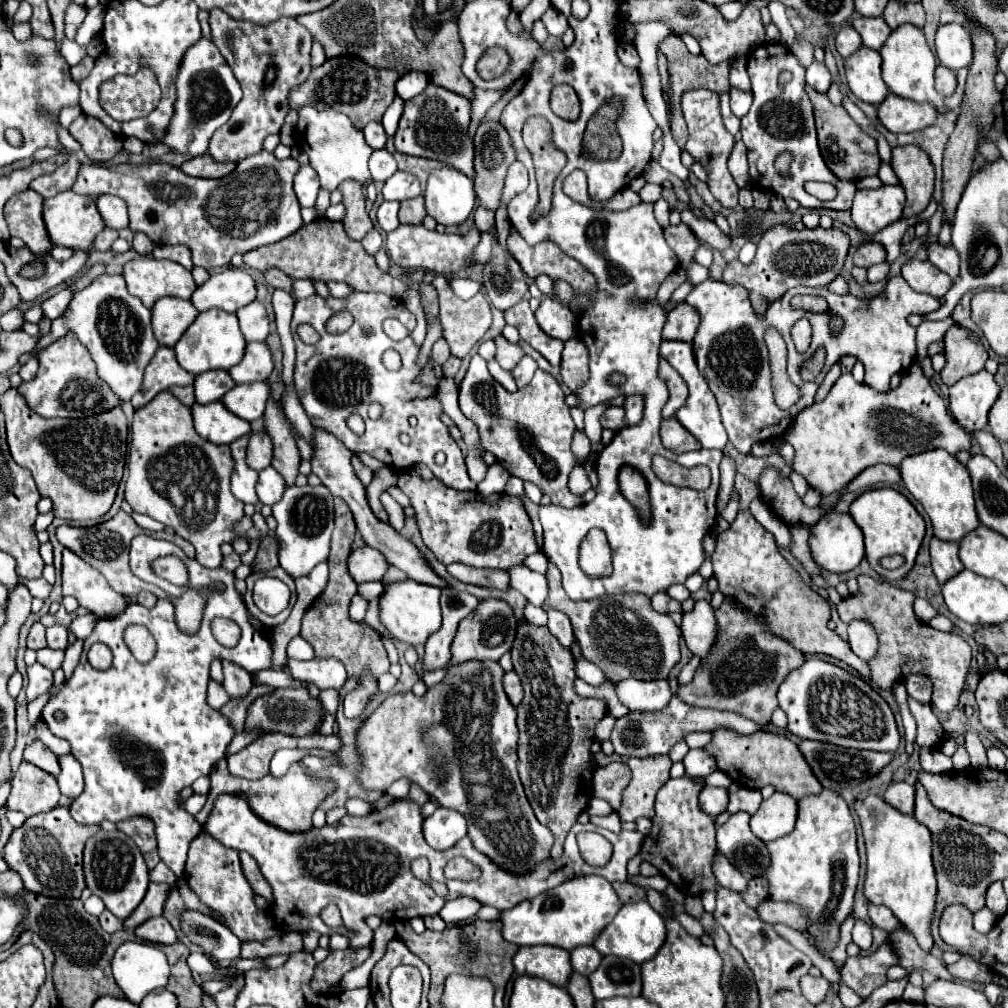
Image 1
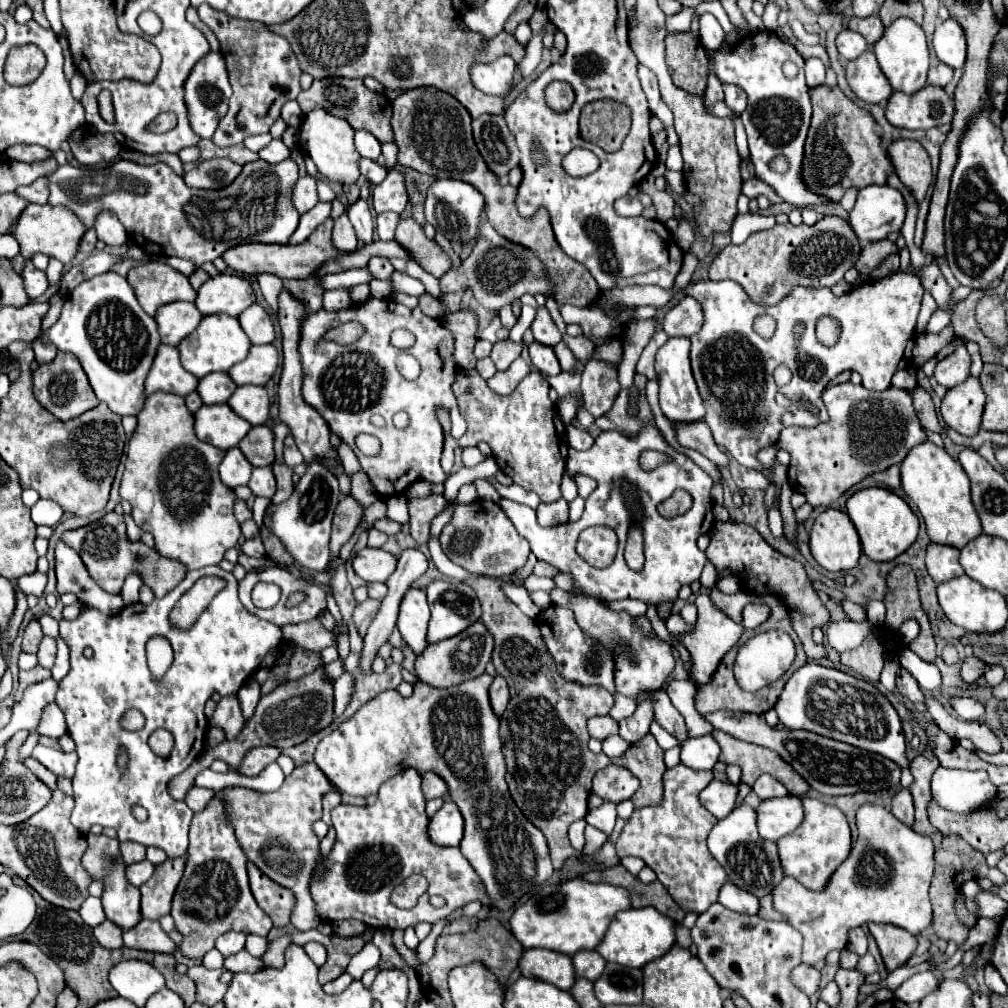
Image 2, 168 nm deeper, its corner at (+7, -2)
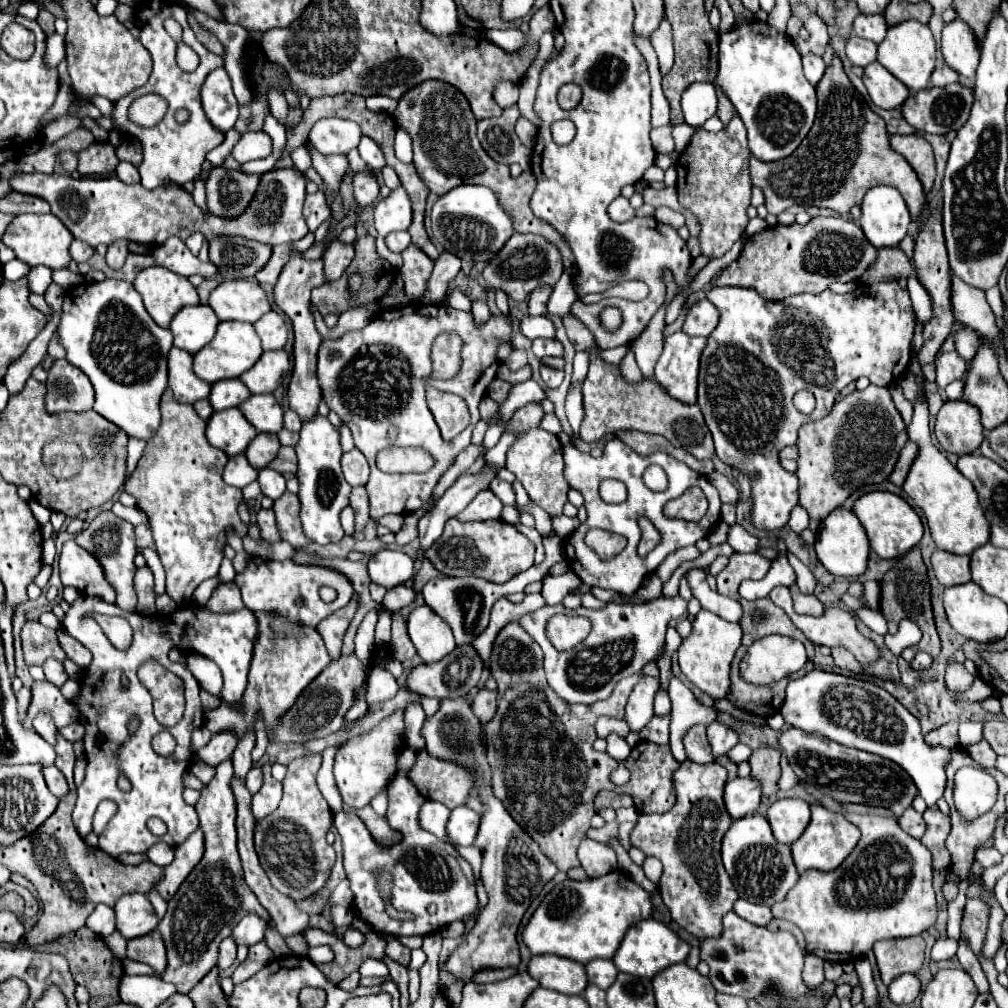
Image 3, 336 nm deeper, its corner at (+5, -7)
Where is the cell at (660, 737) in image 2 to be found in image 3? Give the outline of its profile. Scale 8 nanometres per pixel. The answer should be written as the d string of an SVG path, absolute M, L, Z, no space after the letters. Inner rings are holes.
M660 687L660 691L656 693L656 707L654 707L654 711L656 711L658 715L670 713L670 697L668 697L668 691L662 691L662 687Z

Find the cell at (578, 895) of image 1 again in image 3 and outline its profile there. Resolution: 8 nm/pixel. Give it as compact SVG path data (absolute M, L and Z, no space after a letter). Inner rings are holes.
M616 869L602 877L586 881L566 879L556 885L534 911L522 939L534 955L556 953L580 963L588 963L596 957L612 959L626 931L648 917L652 917L650 893Z

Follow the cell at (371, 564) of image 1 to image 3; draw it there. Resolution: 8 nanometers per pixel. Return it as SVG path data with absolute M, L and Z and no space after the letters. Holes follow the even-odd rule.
M384 549L370 559L368 571L370 571L372 583L392 589L414 577L414 561L402 551Z

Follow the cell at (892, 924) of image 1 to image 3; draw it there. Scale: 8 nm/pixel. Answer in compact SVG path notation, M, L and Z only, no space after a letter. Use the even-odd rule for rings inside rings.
M906 937L906 939L890 939L874 945L876 963L882 975L882 981L890 985L902 973L916 973L924 963L924 939L922 937Z

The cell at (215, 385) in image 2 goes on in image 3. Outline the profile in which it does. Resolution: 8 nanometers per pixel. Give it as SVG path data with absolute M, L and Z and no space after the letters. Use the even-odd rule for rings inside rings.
M226 379L226 381L218 381L212 385L212 393L208 399L214 411L222 411L222 409L238 407L248 397L250 397L250 391L240 379Z

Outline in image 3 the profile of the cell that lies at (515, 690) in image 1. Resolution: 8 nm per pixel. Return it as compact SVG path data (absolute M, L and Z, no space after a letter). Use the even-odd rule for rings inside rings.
M480 689L478 695L474 697L474 703L472 703L472 711L474 715L486 723L494 717L494 711L496 711L496 691L488 691L488 689Z

